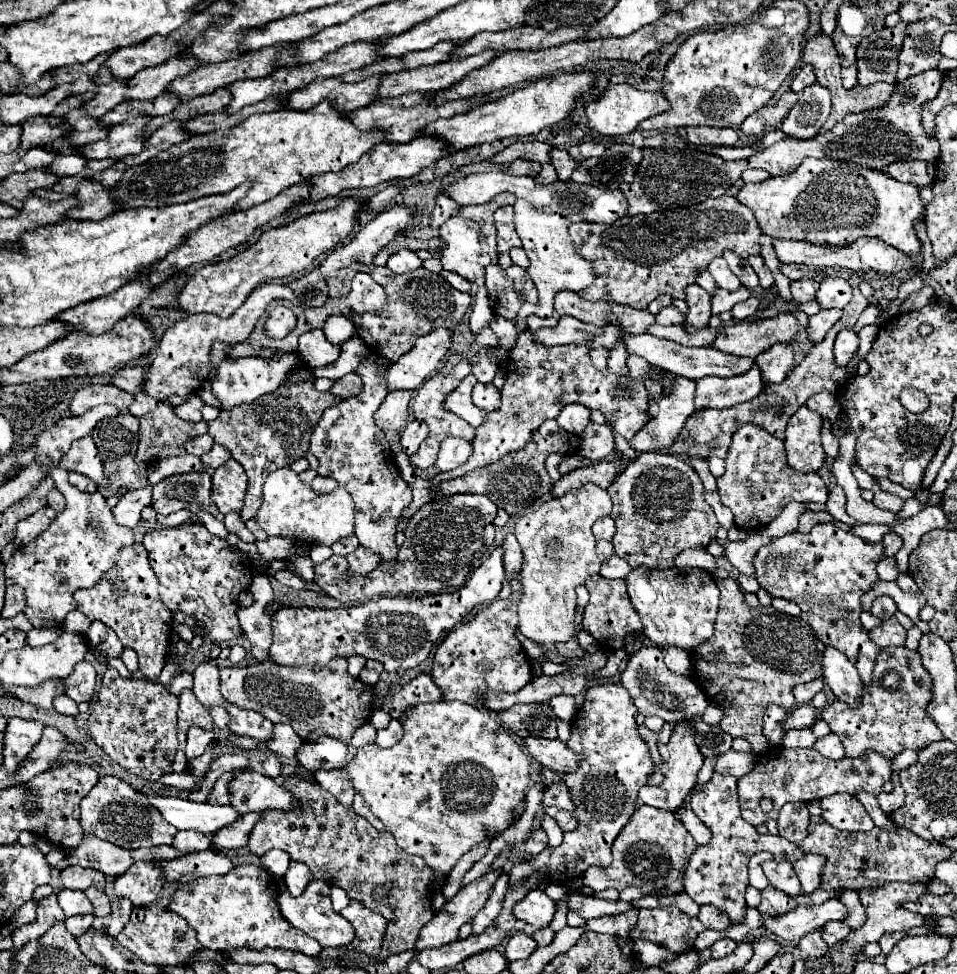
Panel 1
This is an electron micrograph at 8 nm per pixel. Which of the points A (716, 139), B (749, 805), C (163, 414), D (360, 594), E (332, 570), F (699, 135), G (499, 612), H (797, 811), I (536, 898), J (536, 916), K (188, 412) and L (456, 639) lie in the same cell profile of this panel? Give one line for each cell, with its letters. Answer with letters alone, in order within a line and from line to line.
A F
B
C
D E
G L
H
I J
K

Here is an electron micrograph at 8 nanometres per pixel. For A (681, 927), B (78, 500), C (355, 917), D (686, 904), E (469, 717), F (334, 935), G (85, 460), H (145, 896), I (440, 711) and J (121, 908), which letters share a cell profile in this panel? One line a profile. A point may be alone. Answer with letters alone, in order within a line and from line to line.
A
B
C
D
E I
F
G
H
J

